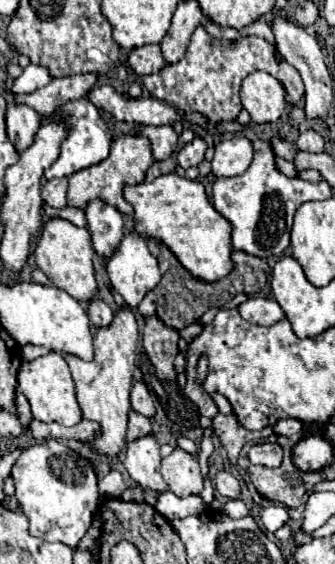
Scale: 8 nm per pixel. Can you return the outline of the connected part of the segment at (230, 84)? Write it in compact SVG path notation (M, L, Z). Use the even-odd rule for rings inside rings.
M198 27L192 35L192 41L186 49L186 55L184 59L176 61L176 63L170 63L166 65L162 71L158 71L156 75L144 75L142 77L142 87L156 99L188 113L188 111L198 111L202 115L208 115L212 121L224 121L224 119L236 119L242 111L242 103L240 103L240 83L246 75L254 73L254 71L266 71L270 73L272 77L276 77L284 89L286 89L286 101L290 105L302 105L302 99L304 99L304 83L300 79L300 73L290 65L286 63L284 59L276 59L276 47L274 43L268 43L266 39L262 37L242 37L242 39L236 39L236 41L222 41L222 39L216 39L212 35L208 35L208 31L204 31L204 27Z

